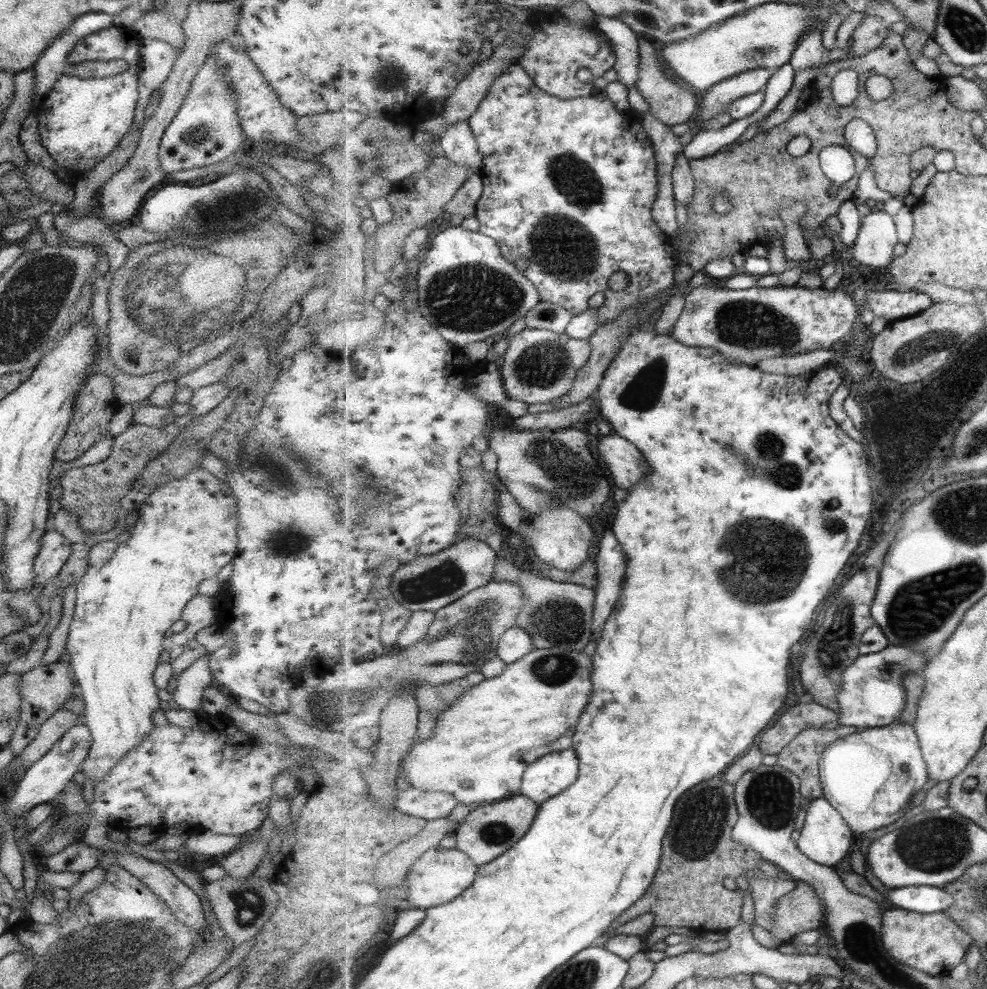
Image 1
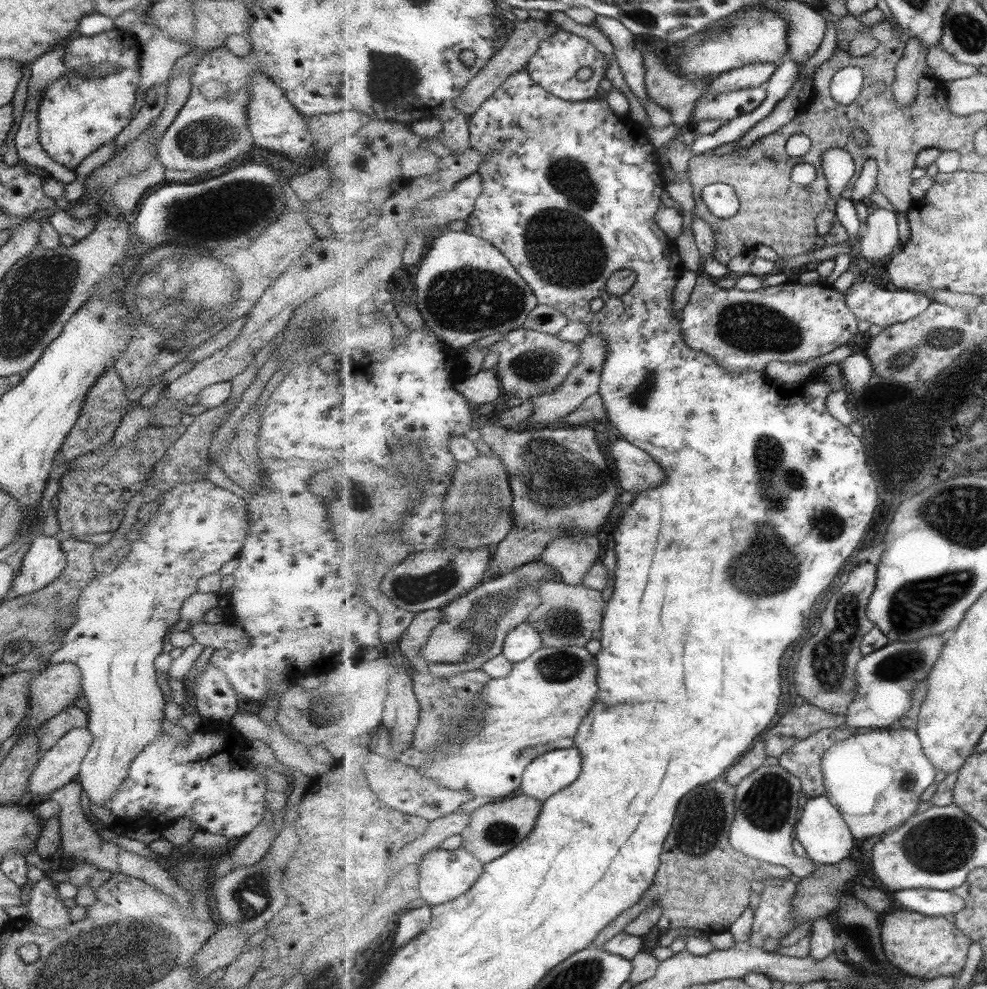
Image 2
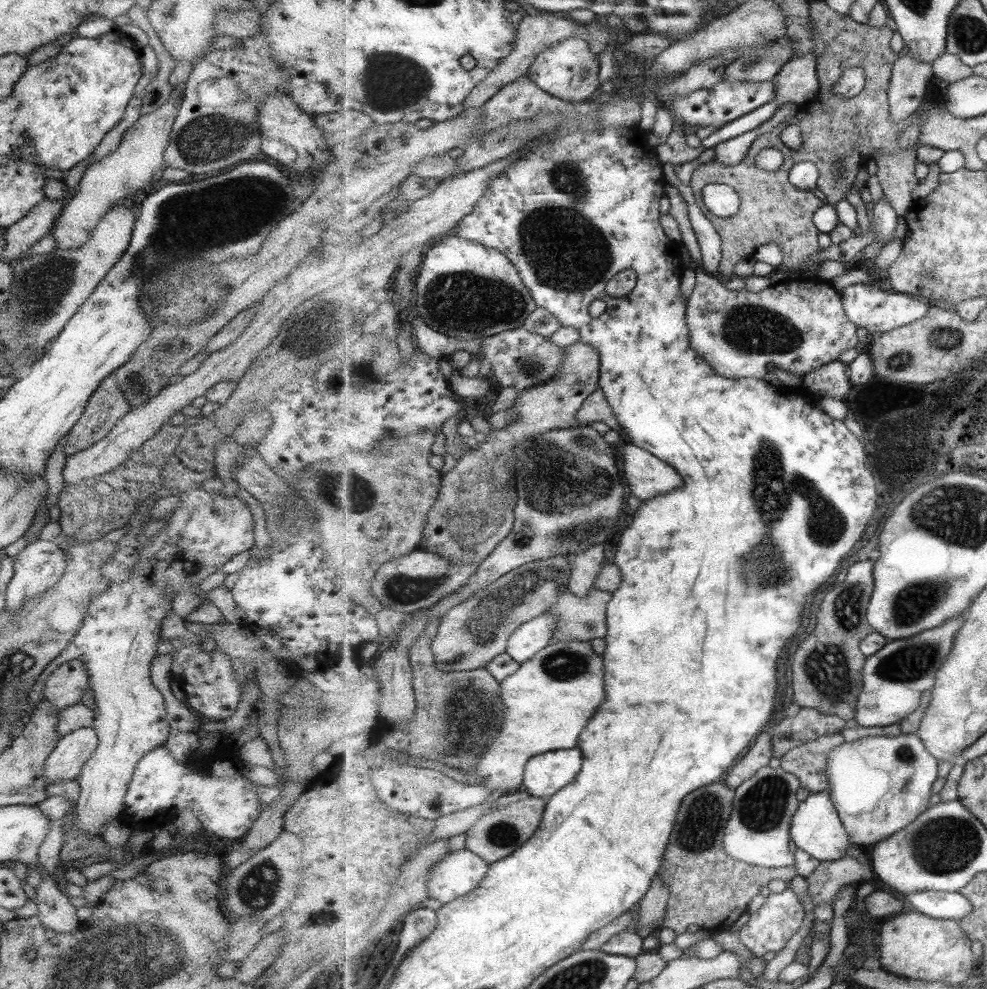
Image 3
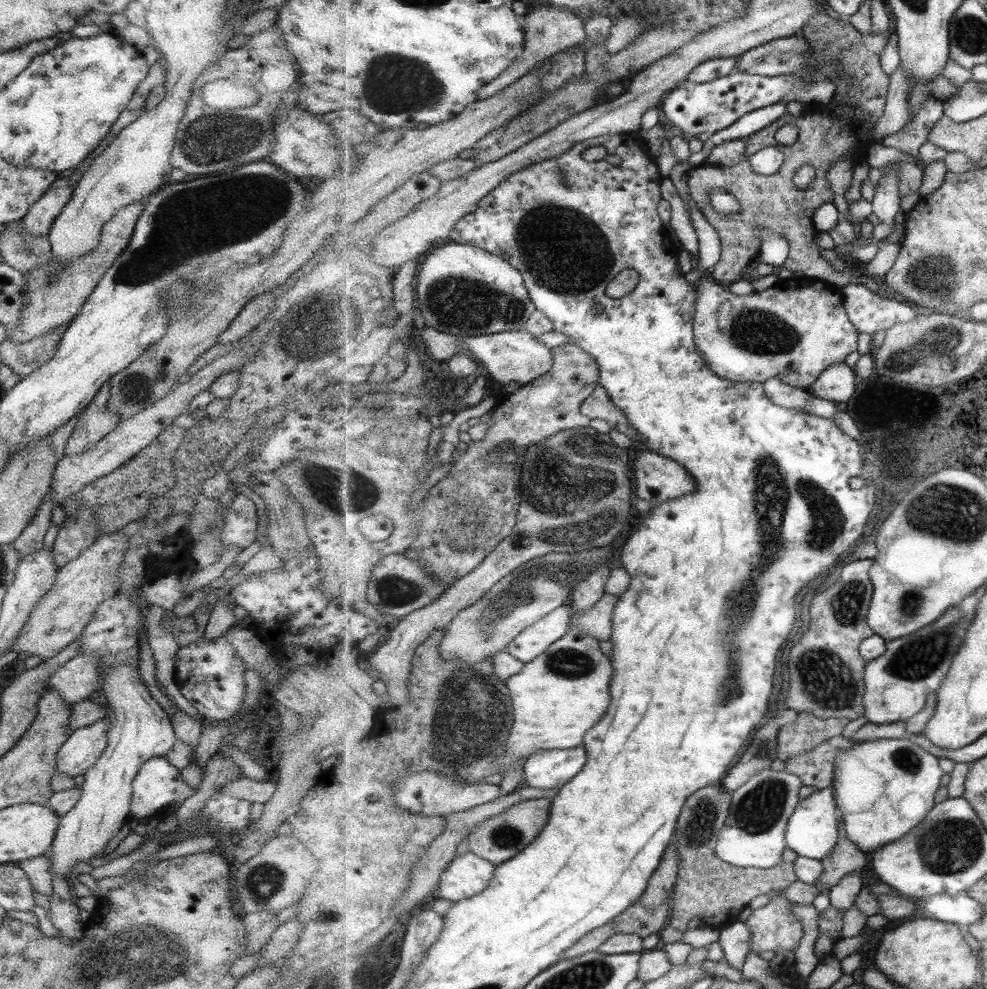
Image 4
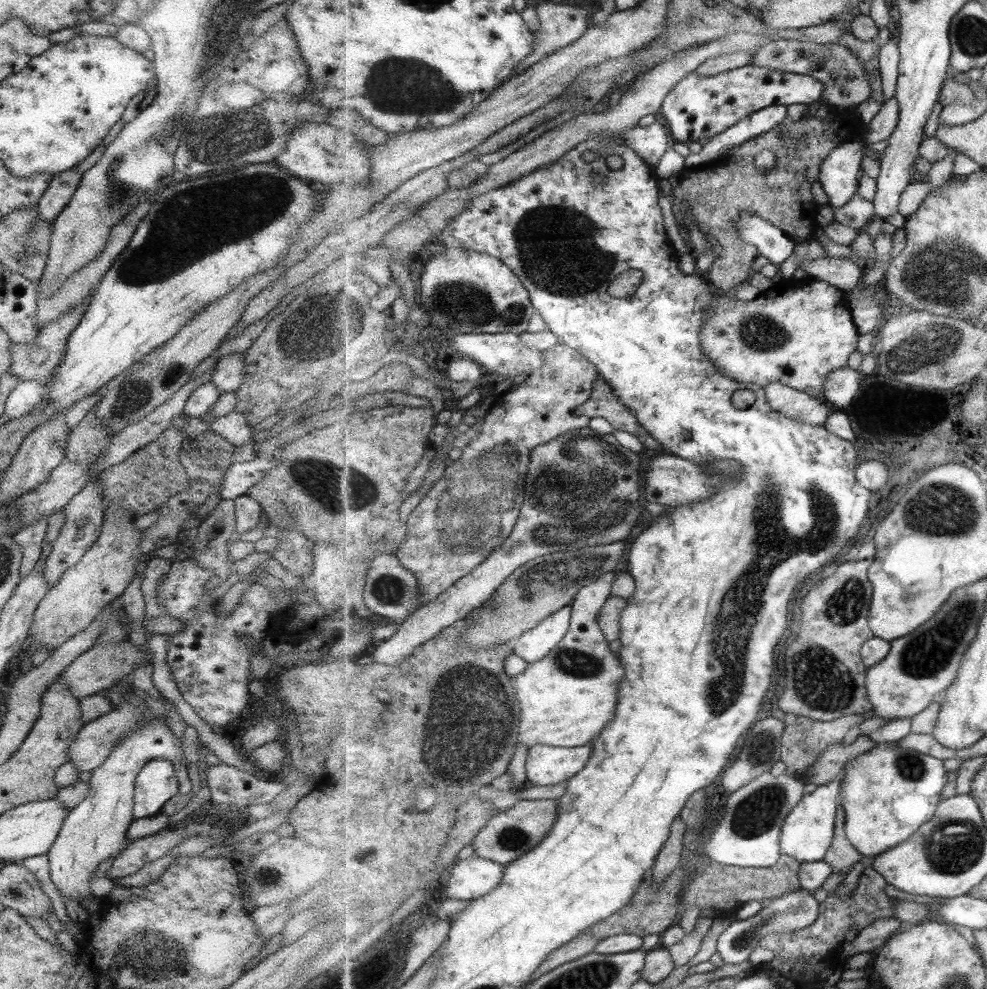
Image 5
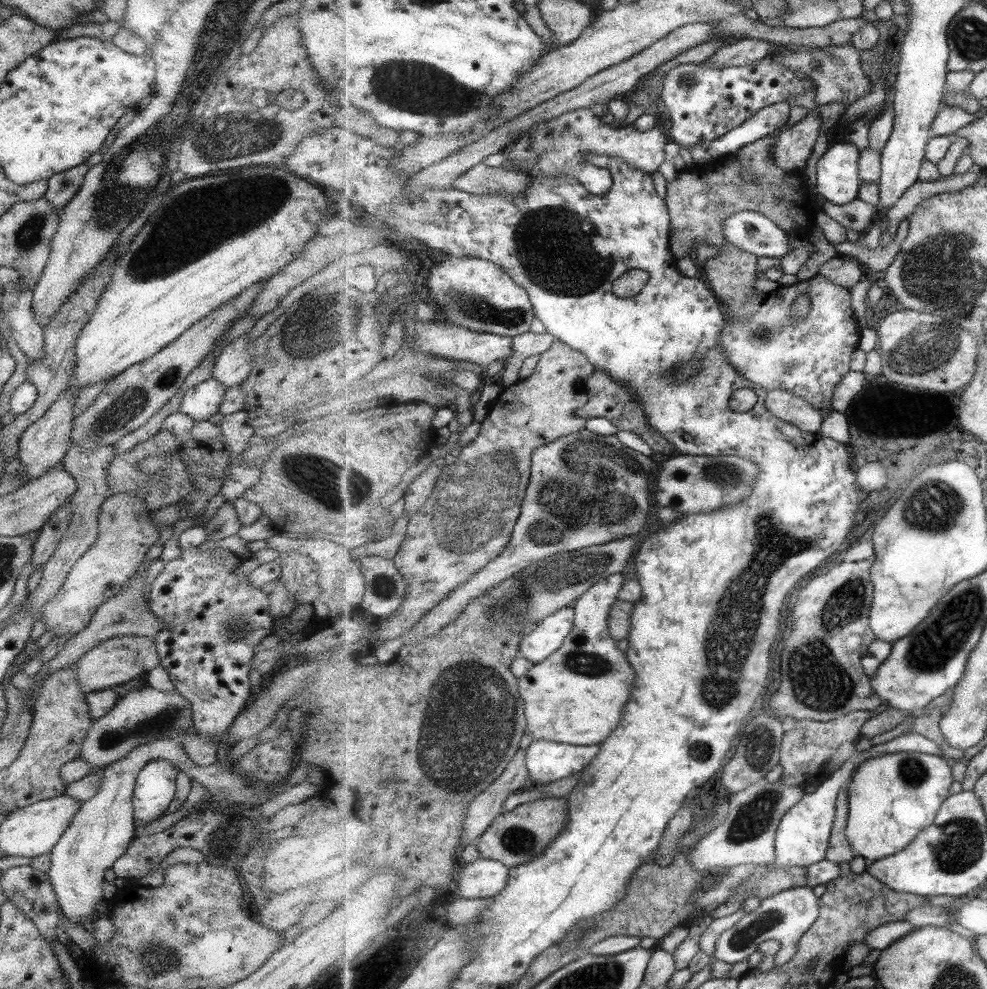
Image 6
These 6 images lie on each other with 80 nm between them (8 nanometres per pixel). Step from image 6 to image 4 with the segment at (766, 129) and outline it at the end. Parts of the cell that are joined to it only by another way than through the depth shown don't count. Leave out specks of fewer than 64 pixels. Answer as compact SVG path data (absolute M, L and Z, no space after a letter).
M780 102L779 104L773 104L773 106L766 106L749 112L729 128L710 135L709 139L703 144L703 149L693 154L688 163L693 165L693 168L704 166L711 157L715 146L730 140L748 139L756 132L775 124L787 112L787 102Z

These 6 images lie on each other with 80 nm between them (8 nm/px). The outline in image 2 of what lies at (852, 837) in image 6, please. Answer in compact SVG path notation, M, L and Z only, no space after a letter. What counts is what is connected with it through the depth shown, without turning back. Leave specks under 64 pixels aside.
M898 726L861 731L859 735L853 734L847 740L837 742L825 753L821 766L826 795L831 804L843 815L858 843L908 822L921 806L925 790L933 784L937 776L937 769L924 751L916 729Z

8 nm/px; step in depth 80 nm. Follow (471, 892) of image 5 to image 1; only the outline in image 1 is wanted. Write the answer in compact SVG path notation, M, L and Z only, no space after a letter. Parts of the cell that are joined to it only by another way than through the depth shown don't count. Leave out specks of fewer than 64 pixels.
M432 848L412 867L407 877L410 888L408 902L411 908L428 909L455 900L476 882L480 866L461 849Z

